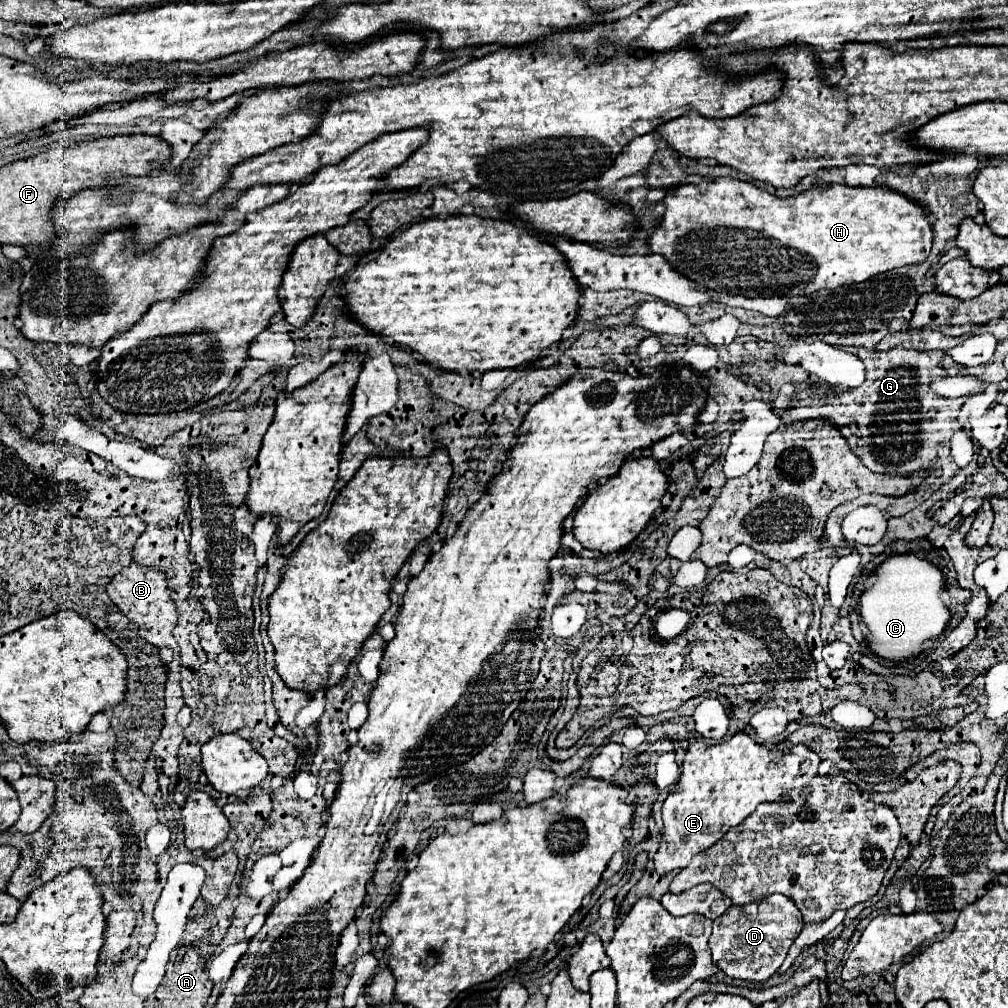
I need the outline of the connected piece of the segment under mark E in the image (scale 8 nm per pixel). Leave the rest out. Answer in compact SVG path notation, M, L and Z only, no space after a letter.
M745 732L733 734L729 740L705 746L703 742L695 742L689 746L685 754L685 762L681 766L681 776L679 782L675 784L673 792L669 792L667 800L663 802L663 838L661 846L655 854L655 870L659 874L671 872L671 870L681 870L685 868L691 858L709 846L713 846L723 834L731 828L741 824L749 814L755 812L757 804L761 802L777 802L785 792L791 788L805 786L813 776L817 776L817 766L819 766L819 756L801 744L795 744L791 750L783 752L773 752L767 750L767 746L753 742Z

